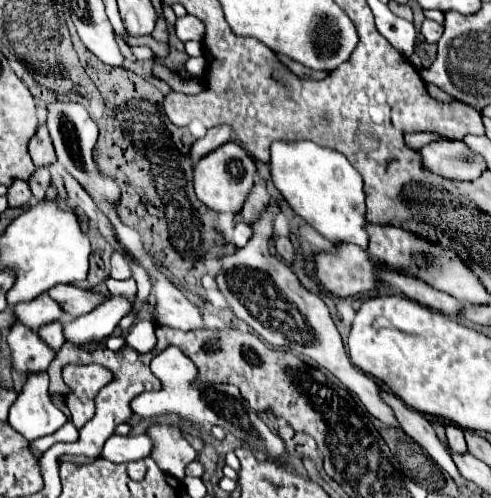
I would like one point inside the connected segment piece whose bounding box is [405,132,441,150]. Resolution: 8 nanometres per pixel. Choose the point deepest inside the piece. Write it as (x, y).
(415, 141)

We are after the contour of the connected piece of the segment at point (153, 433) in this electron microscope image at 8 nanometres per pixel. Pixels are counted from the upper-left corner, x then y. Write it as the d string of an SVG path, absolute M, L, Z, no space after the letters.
M153 426L149 430L149 438L153 442L151 456L157 462L157 466L163 472L181 480L185 476L185 466L197 460L195 450L173 426Z

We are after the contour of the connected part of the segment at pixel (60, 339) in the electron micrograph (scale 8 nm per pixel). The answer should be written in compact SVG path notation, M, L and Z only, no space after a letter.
M61 322L41 326L41 328L37 330L37 334L39 334L39 338L41 338L53 352L59 352L59 348L65 344L63 324L61 324Z

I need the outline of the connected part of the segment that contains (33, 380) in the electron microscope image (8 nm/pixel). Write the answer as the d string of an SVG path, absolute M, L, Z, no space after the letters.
M47 374L31 376L9 410L11 428L23 434L25 440L53 434L67 422L67 416L51 402L47 384Z

